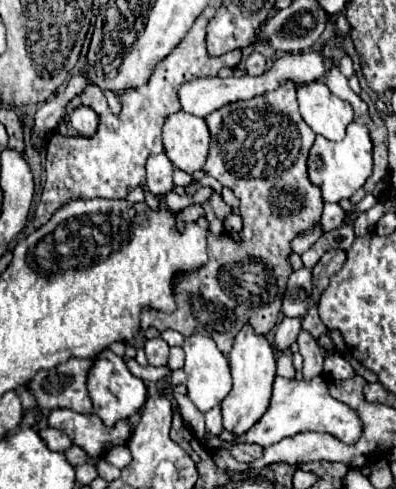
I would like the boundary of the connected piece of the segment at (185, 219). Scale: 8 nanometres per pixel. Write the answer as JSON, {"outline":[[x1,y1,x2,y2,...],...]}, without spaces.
{"outline":[[191,204,191,206,187,206,183,212,179,212,179,216,177,216,177,230,181,232,181,230,185,230,185,224,189,224,189,222,197,222,199,218,203,218,205,216,205,210,203,210,203,206,201,204]]}

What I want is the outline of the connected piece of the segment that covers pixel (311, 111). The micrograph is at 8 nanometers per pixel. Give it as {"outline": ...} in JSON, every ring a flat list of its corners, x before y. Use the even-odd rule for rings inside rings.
{"outline":[[315,80,313,84,297,84,299,112,315,134,327,140,341,140,347,124,353,120,353,108,347,100,331,94,329,88]]}

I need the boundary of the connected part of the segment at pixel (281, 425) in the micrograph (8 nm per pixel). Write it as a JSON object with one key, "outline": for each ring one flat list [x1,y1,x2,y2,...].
{"outline":[[277,376,275,384,273,384,273,398,281,398,281,400,273,400,275,404,281,404,281,406,273,404,247,434,237,436,233,432,223,430,219,434,219,440,229,442,229,444,241,444,241,442,243,444,261,444,265,448,287,436,295,436,295,434,307,432,307,430,329,432,335,438,343,440,345,444,355,444,361,438,361,418,357,416,357,412,353,412,353,408,335,400,329,394,329,388,327,388,327,382,323,376,315,376,311,380]]}

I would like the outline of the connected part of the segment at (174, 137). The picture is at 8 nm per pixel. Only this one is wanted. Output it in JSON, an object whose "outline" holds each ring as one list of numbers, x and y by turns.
{"outline":[[183,110,171,114,163,126,163,146,175,168,193,174,203,168,209,150,209,128,203,118]]}

